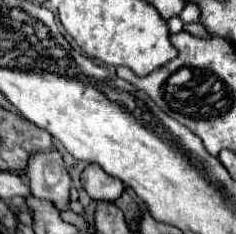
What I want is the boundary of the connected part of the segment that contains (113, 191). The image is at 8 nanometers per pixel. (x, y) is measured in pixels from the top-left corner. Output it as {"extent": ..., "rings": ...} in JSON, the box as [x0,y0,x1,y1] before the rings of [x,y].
{"extent":[82,164,124,202],"rings":[[[90,164],[82,172],[82,186],[94,200],[114,202],[124,192],[122,180],[108,176],[98,164]]]}

